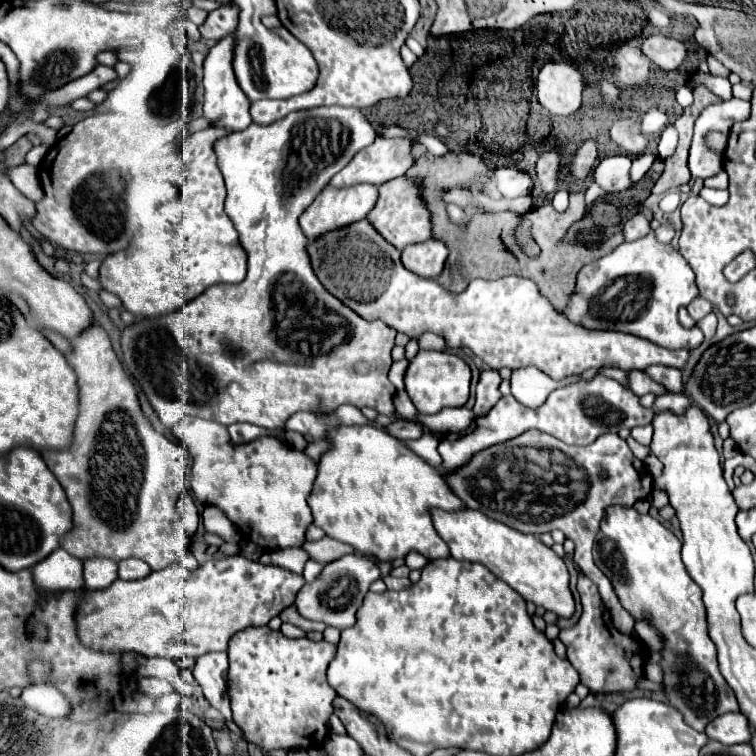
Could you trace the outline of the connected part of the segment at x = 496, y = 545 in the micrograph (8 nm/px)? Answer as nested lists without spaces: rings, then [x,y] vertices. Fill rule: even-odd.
[[[433,509],[433,525],[441,539],[449,545],[453,559],[467,559],[481,563],[491,569],[491,573],[515,589],[525,601],[553,611],[557,617],[569,619],[575,613],[575,601],[569,589],[569,573],[563,559],[547,545],[543,545],[535,535],[523,535],[485,517],[479,511],[465,509],[461,513],[447,513]]]

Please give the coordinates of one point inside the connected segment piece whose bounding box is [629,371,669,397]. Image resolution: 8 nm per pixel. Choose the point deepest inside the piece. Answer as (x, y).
(640, 384)

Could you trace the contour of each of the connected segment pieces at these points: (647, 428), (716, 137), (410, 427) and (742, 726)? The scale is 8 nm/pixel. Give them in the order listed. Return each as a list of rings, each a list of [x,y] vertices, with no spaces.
[[[643,425],[643,427],[631,429],[631,437],[641,445],[649,445],[651,443],[651,435],[653,435],[653,427],[651,425]]]
[[[709,133],[707,135],[707,147],[713,153],[721,155],[725,151],[725,145],[727,145],[727,135],[723,135],[723,133]]]
[[[393,421],[391,425],[385,427],[385,431],[399,441],[407,441],[407,439],[419,439],[423,433],[423,427],[409,421]]]
[[[725,713],[717,719],[713,719],[707,729],[707,737],[711,741],[719,741],[723,745],[735,745],[735,743],[749,743],[751,731],[749,721],[743,713]]]

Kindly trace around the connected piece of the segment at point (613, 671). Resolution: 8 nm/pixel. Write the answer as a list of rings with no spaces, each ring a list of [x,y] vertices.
[[[579,577],[577,589],[581,595],[583,615],[575,627],[559,633],[559,639],[567,647],[569,663],[579,671],[581,683],[587,685],[591,691],[609,693],[609,691],[635,689],[635,681],[643,675],[643,659],[645,659],[643,643],[633,641],[633,637],[617,631],[617,627],[611,623],[609,609],[603,605],[597,593],[597,585],[591,579]]]

